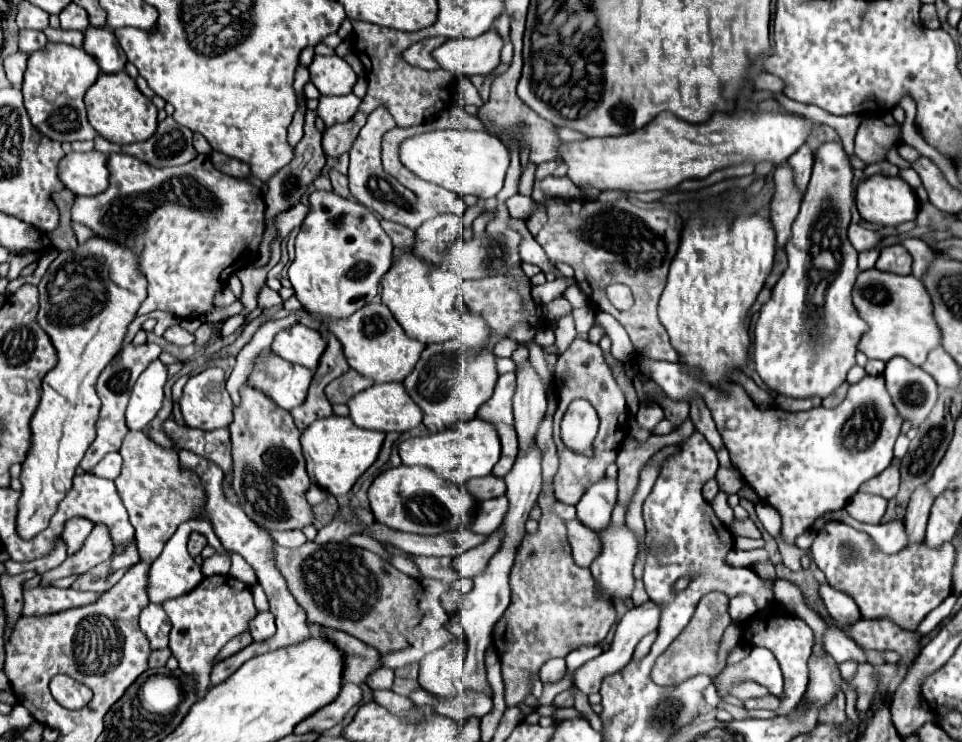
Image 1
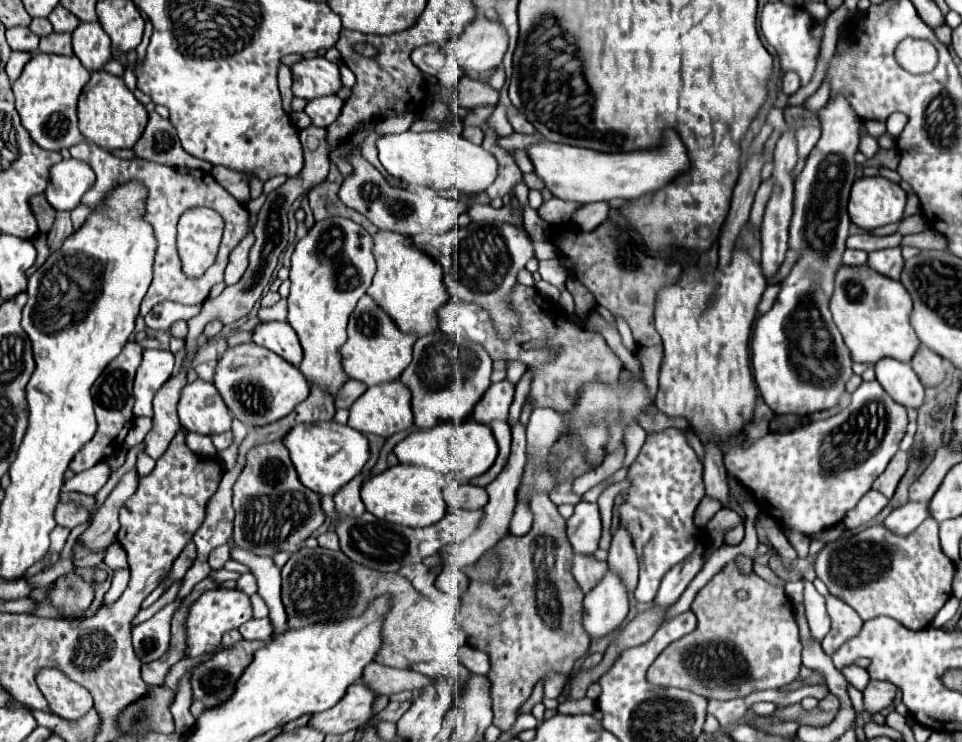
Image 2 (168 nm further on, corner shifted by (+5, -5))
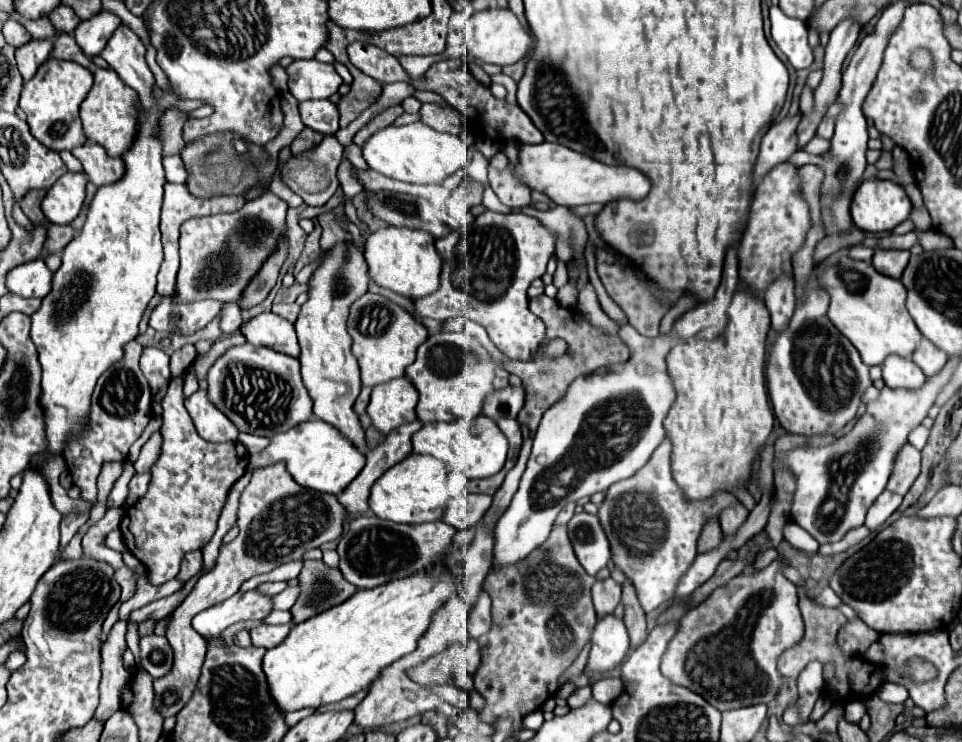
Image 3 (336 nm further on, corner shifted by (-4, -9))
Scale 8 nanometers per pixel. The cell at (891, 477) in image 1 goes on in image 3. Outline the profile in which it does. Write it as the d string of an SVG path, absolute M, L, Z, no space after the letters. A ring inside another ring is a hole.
M905 443L901 451L897 453L897 459L893 463L893 473L889 477L887 489L899 495L905 495L913 481L917 479L921 471L921 451L917 451L913 445Z

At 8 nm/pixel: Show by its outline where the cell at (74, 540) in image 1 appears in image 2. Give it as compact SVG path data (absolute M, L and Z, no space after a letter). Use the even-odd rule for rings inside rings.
M58 505L56 507L56 523L66 529L74 529L88 521L88 513L78 505Z

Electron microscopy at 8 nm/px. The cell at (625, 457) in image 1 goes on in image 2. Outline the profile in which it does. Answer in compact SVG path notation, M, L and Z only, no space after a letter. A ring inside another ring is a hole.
M618 521L616 531L612 533L608 565L612 565L612 569L616 569L620 575L624 575L624 585L628 585L628 591L636 589L638 557L636 557L636 549L632 543L632 535L620 521Z

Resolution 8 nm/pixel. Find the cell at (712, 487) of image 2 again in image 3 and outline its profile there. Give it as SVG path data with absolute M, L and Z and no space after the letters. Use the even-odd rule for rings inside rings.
M735 505L731 509L725 509L725 513L721 513L719 517L719 523L721 523L721 531L723 535L735 535L737 529L745 523L749 511L743 507L743 505Z

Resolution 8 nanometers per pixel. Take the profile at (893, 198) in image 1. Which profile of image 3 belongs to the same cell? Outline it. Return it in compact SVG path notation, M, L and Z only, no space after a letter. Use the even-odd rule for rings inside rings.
M863 181L851 199L851 219L855 227L871 233L893 231L909 217L911 201L903 187L893 181Z

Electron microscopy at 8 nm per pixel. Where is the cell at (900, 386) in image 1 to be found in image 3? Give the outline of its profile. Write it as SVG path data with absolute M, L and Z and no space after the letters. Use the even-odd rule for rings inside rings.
M889 355L883 361L883 381L887 387L903 387L917 389L925 383L925 375L911 359L903 359L899 355Z

